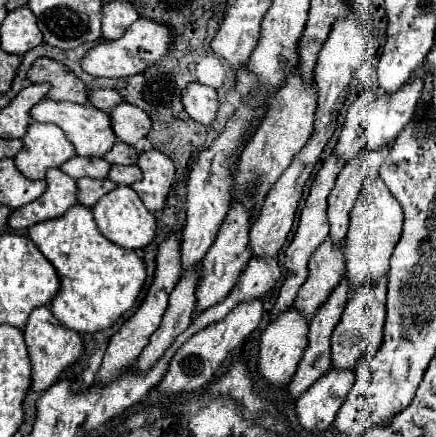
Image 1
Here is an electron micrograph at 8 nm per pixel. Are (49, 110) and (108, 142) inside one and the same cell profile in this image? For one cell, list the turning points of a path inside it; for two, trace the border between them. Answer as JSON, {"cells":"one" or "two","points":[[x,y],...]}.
{"cells":"one","points":[[75,128]]}

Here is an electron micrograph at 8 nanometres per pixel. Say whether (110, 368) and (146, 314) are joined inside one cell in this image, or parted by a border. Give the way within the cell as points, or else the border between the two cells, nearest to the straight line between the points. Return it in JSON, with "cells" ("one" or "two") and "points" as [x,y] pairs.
{"cells":"one","points":[[135,344]]}

